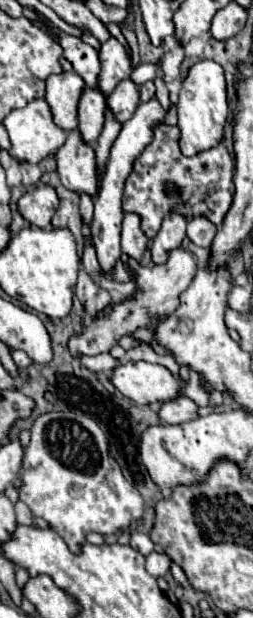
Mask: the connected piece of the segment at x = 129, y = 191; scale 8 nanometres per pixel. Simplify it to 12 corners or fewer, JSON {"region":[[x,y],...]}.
{"region":[[161,124],[133,162],[123,212],[155,238],[173,212],[221,226],[233,204],[225,144],[187,158]]}

